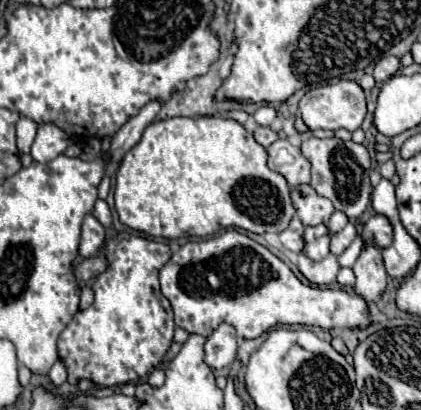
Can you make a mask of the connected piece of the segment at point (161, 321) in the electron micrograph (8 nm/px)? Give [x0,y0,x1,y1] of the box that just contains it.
[58,233,174,387]

